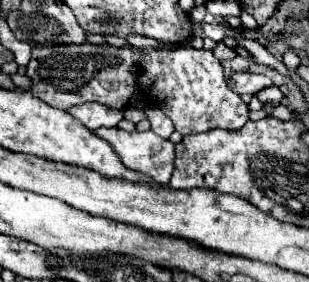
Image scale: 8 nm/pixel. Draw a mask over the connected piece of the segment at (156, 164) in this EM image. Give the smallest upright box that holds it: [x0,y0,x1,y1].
[94,127,174,185]

